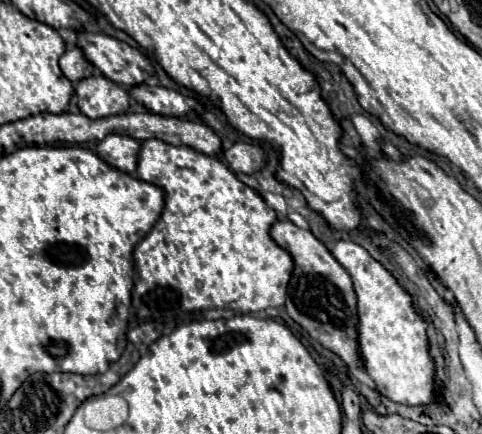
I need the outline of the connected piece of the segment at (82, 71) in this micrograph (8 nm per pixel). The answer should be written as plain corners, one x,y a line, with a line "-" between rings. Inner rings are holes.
68,47
64,51
64,55
60,57
60,69
72,83
78,83
80,79
90,77
94,73
92,63
84,59
84,55
78,47

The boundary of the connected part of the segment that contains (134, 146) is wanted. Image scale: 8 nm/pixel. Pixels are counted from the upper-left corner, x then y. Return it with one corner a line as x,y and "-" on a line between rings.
108,135
98,143
96,153
110,165
132,177
136,177
136,161
138,161
140,143
126,135

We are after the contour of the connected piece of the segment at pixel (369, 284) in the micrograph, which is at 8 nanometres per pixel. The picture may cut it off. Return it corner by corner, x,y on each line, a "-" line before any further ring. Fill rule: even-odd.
336,241
330,249
348,271
358,299
358,353
376,389
394,403
428,405
434,401
434,363
428,357
426,321
414,311
410,295
370,253
354,241

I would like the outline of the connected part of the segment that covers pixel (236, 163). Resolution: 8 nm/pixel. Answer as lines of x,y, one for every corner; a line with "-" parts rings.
234,143
230,149
222,153
222,159
234,173
246,173
246,175
258,171
266,163
264,151
250,143

